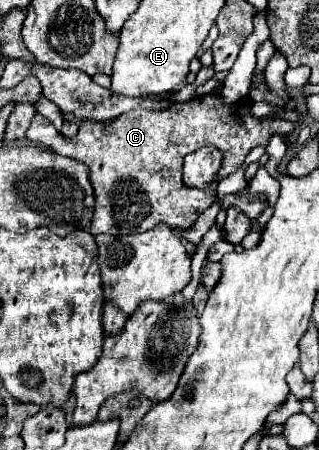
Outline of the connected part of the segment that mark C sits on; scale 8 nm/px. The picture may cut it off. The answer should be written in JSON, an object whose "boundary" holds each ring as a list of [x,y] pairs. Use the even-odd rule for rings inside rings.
{"boundary":[[[206,94],[160,110],[134,108],[130,114],[108,122],[82,122],[74,138],[62,136],[42,114],[34,114],[26,130],[26,140],[86,164],[96,198],[90,232],[94,236],[122,236],[152,230],[160,222],[170,228],[190,228],[214,202],[216,186],[222,176],[230,176],[242,168],[244,158],[254,146],[266,146],[270,136],[290,134],[292,128],[294,124],[282,118],[256,118],[252,114],[252,100],[248,98],[236,104],[224,104],[220,94]],[[202,146],[220,148],[220,174],[212,184],[208,182],[206,188],[190,188],[182,180],[182,160],[188,152]]]}

